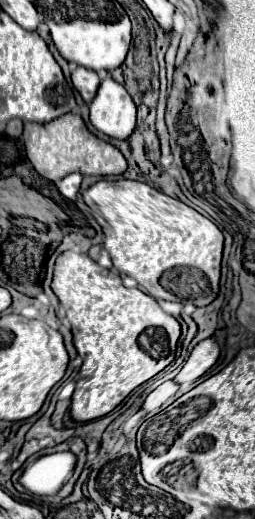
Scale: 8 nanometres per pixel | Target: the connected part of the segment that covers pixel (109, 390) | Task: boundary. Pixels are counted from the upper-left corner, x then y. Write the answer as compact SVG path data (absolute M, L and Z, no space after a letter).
M64 251L56 259L52 291L56 293L62 307L66 309L66 317L72 323L74 345L84 359L80 367L80 381L76 383L76 391L72 395L72 407L70 407L70 415L74 421L86 423L108 415L136 387L140 387L142 383L158 375L164 367L168 367L174 361L176 343L180 339L180 323L172 315L164 313L152 295L136 287L126 287L116 271L100 267L88 255Z

